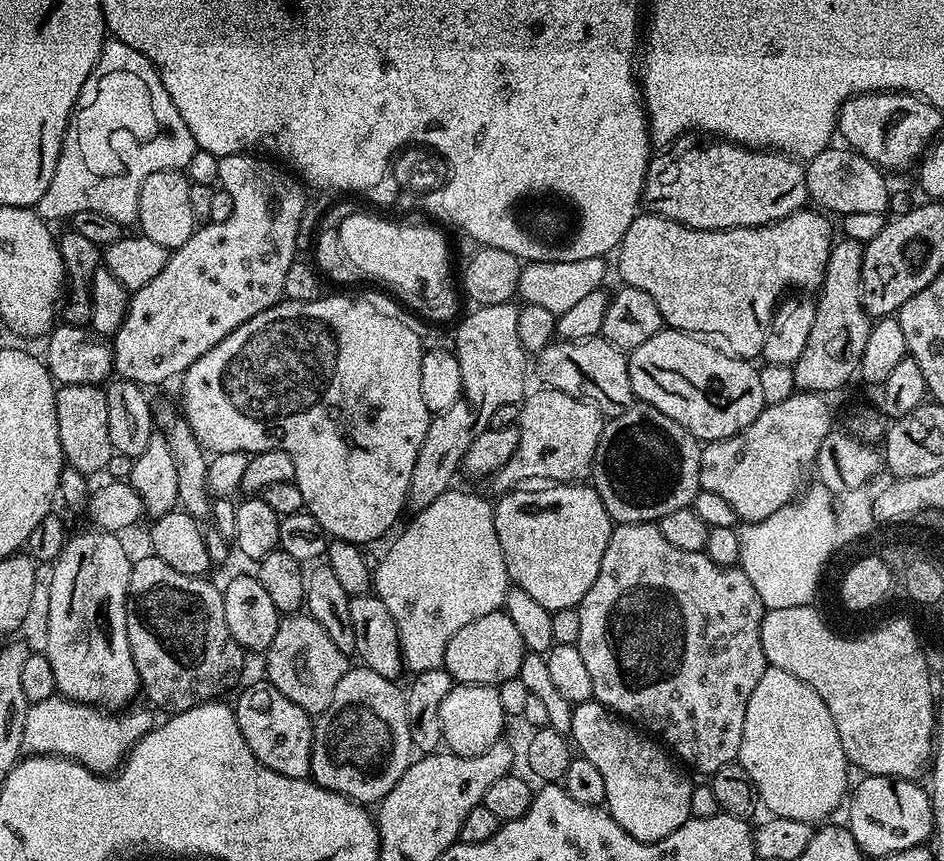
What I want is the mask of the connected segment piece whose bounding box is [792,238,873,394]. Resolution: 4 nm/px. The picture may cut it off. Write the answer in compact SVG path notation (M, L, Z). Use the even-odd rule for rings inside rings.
M840 238L832 245L824 280L815 297L814 326L802 350L802 358L798 358L798 362L792 365L794 382L801 392L836 392L852 375L857 375L860 359L866 350L866 338L872 333L873 325L860 303L863 257L864 249L856 240Z

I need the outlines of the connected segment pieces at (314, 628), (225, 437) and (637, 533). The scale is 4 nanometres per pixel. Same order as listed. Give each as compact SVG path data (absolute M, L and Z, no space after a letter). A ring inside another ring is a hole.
M288 614L278 626L278 634L274 634L274 642L270 642L266 653L268 659L267 683L286 694L294 706L302 706L309 714L319 714L330 706L330 698L334 698L334 686L342 682L342 674L350 667L349 657L334 642L330 642L330 634L318 626L313 616L307 614Z
M325 295L319 300L307 300L306 302L298 302L297 300L285 299L276 305L275 308L267 308L262 310L262 314L254 314L254 318L250 318L250 322L242 322L242 326L238 326L235 333L226 338L222 338L222 342L218 342L218 346L214 346L214 350L206 350L206 354L202 354L202 358L198 358L196 362L186 369L180 384L180 400L184 416L188 420L190 430L194 430L194 438L198 438L198 442L209 453L217 452L246 452L255 454L265 452L266 450L274 450L275 448L283 448L286 454L290 454L290 462L294 462L294 480L298 486L298 490L302 490L302 502L305 509L316 521L322 526L322 530L328 533L332 540L345 540L351 544L359 544L367 546L375 542L379 536L384 536L396 524L396 519L400 516L400 511L405 511L408 503L408 487L410 486L410 473L414 470L414 461L418 459L418 449L422 447L422 438L426 438L426 430L428 429L428 421L430 413L426 403L422 400L421 379L419 378L419 370L422 366L425 350L420 347L421 333L415 332L408 324L403 324L400 320L395 320L392 316L387 316L384 312L379 312L372 304L367 304L364 300L352 300L348 304L348 300L344 296L328 296Z
M659 523L616 524L610 534L610 542L606 546L606 554L602 554L602 566L598 566L598 578L594 578L594 586L586 590L586 598L582 598L580 603L578 638L575 645L582 654L583 662L590 673L590 683L594 685L592 694L598 703L604 705L617 717L639 726L657 741L663 742L689 769L697 768L700 772L711 774L717 772L722 766L733 763L739 757L750 694L754 694L754 686L758 686L758 680L762 678L763 672L770 668L766 654L762 654L760 633L765 611L763 602L754 590L754 582L746 578L746 574L740 567L724 567L715 564L705 551L678 550L678 546L666 542Z

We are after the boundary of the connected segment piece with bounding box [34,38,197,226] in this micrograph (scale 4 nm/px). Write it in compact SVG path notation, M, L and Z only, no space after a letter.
M105 39L98 62L94 70L90 70L76 99L74 114L68 120L54 178L50 178L50 186L46 186L46 194L42 194L35 210L49 222L67 221L78 214L78 210L98 210L98 214L114 218L121 226L135 225L142 182L162 170L184 170L196 150L194 138L190 130L186 130L182 114L178 114L174 102L170 102L170 94L166 94L153 64L138 50L126 46L126 42Z

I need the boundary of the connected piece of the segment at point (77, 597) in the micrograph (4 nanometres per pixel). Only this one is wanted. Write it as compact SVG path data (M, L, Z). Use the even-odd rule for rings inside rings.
M91 530L92 532L80 532L77 536L69 535L64 543L64 548L60 555L51 565L52 577L48 580L48 629L44 632L44 640L48 645L42 648L43 655L48 657L50 666L54 669L54 682L56 691L59 695L68 700L77 700L79 704L93 704L95 708L105 710L124 710L129 707L128 704L135 698L136 692L141 691L138 670L134 666L134 658L130 654L130 638L126 634L126 606L128 605L128 587L130 586L130 574L132 573L133 557L128 556L124 549L124 544L119 535L114 532L101 530Z

